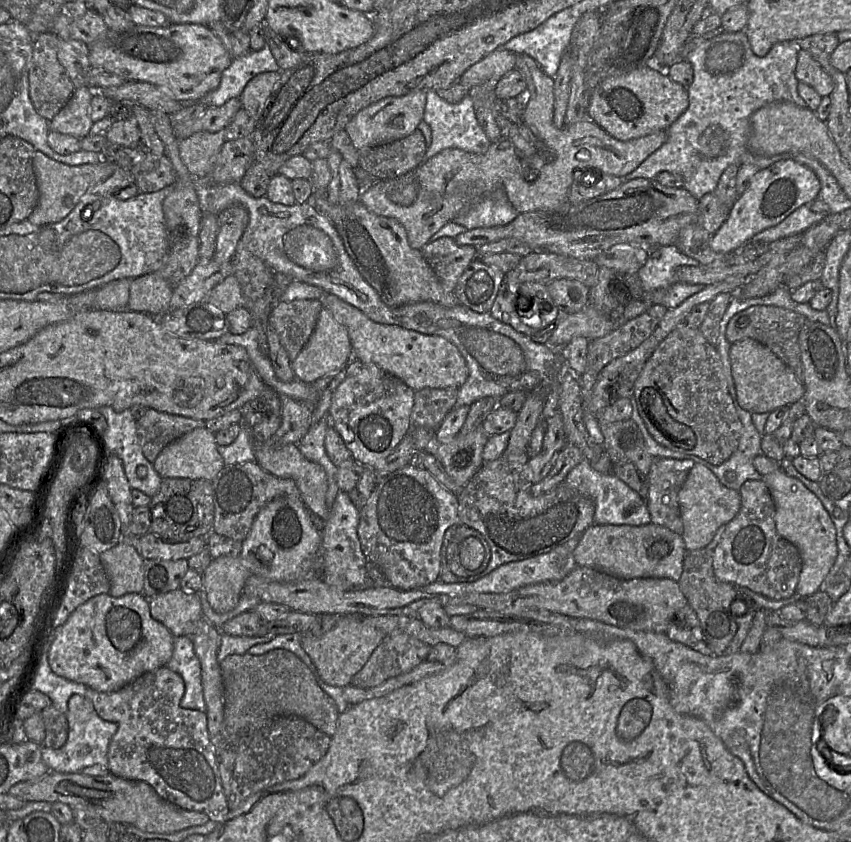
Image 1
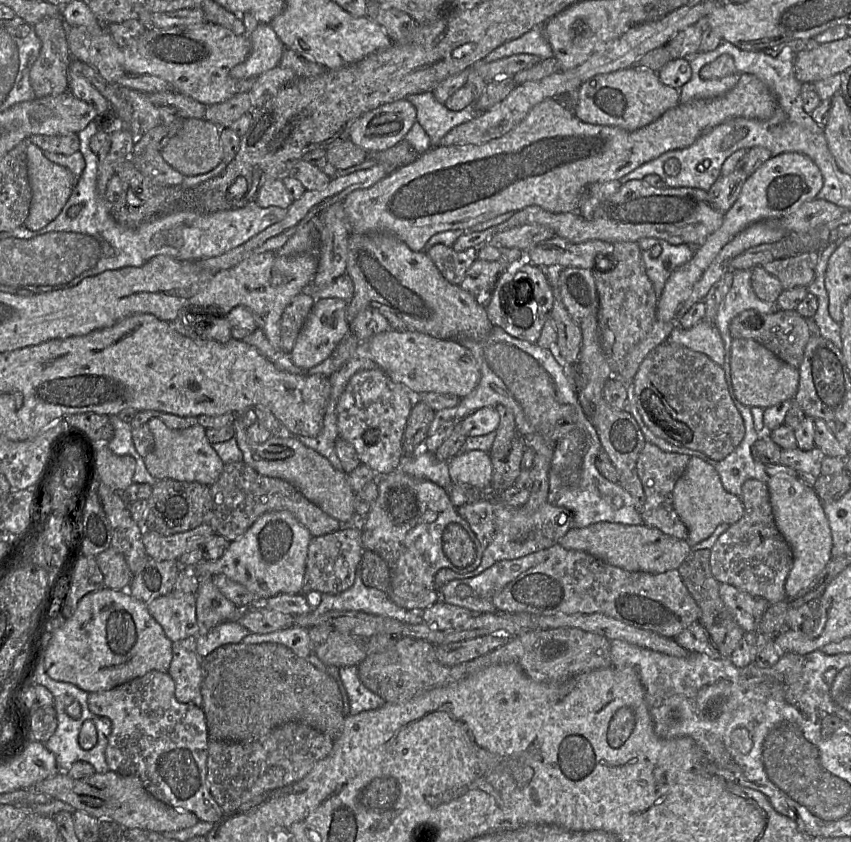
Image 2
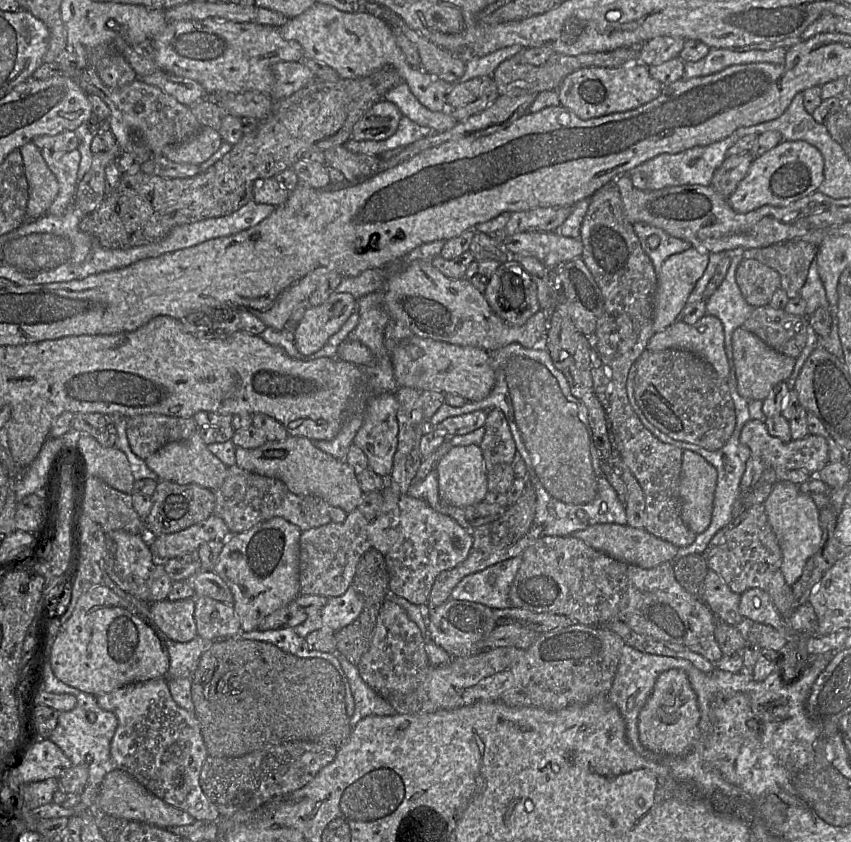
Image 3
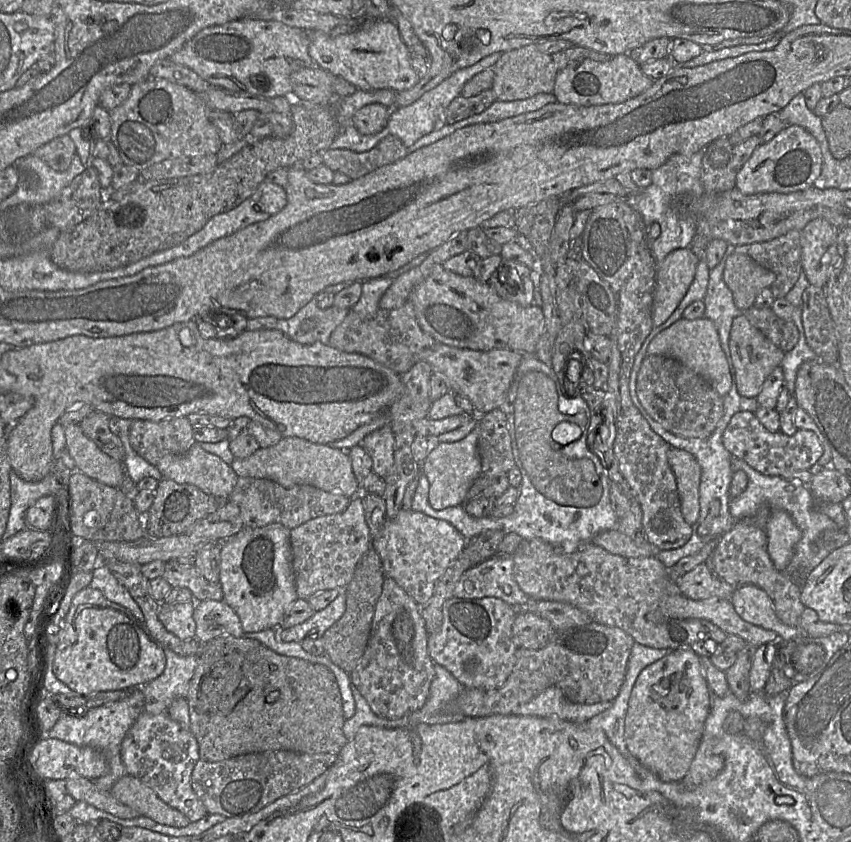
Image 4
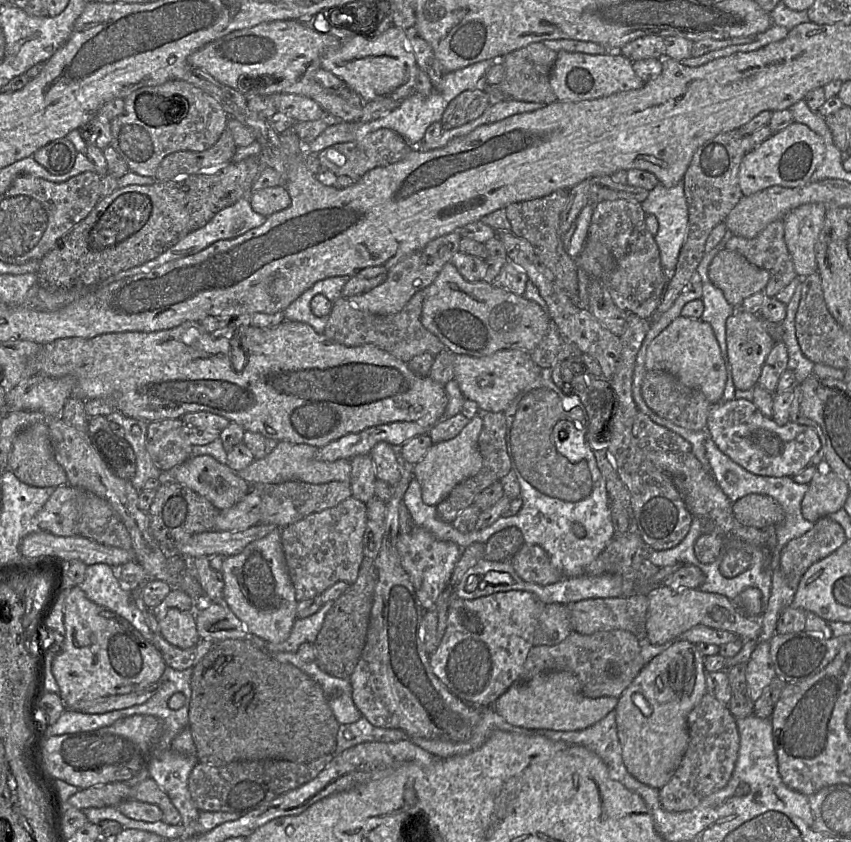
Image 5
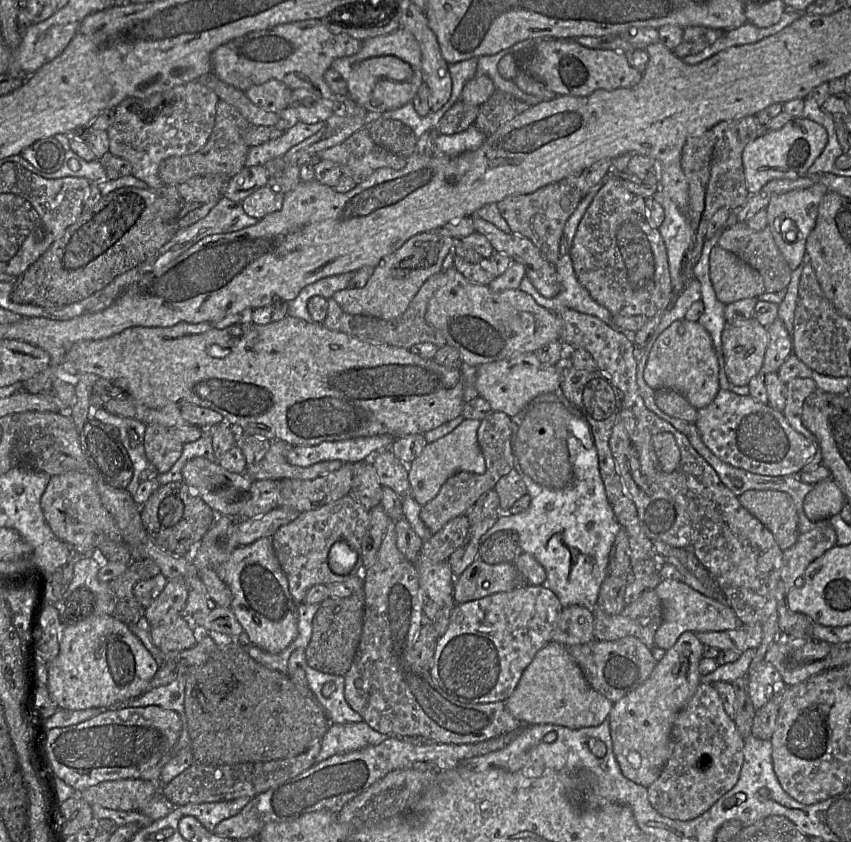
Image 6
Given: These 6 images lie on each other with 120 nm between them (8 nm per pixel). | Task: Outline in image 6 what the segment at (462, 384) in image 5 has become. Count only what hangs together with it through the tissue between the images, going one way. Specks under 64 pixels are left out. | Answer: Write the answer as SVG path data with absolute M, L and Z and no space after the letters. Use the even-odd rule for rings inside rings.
M529 352L479 365L475 387L478 395L489 402L492 411L501 411L512 417L538 395L560 391L561 380L562 373L559 366L544 364L534 353Z

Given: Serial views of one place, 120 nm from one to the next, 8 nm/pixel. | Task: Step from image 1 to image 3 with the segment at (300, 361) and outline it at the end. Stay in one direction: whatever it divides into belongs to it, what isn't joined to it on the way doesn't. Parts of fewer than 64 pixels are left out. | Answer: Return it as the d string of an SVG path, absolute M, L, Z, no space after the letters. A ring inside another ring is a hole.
M333 293L323 304L309 307L294 329L298 351L305 357L311 357L356 310L357 300L350 293Z

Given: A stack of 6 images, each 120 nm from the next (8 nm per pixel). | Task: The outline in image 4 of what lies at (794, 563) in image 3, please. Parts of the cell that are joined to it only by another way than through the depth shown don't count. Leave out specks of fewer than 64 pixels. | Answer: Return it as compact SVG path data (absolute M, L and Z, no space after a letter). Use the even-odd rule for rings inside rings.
M772 510L765 531L768 537L768 553L775 568L784 572L790 563L796 544L802 534L791 515L784 510Z

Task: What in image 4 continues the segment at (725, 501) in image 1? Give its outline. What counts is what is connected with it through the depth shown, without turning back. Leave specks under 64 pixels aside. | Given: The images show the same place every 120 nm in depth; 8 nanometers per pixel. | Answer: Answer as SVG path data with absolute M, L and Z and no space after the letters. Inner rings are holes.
M670 448L668 463L675 475L685 521L693 525L699 518L699 486L701 466L694 455L686 450Z

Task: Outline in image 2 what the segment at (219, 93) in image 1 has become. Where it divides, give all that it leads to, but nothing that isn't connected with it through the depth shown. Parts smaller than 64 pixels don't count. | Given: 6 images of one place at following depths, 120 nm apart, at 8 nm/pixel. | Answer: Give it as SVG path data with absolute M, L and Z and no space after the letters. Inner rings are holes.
M260 23L249 37L251 51L244 62L231 69L230 76L233 79L258 77L280 65L283 52L287 48L270 24Z

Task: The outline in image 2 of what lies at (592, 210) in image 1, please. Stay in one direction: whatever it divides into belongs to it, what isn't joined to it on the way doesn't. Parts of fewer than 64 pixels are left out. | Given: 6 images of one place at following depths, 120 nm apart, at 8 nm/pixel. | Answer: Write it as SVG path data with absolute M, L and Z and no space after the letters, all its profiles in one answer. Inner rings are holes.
M637 179L623 183L614 195L596 208L591 219L585 219L576 211L553 213L540 206L528 206L513 212L508 220L499 225L461 235L451 247L456 252L480 247L496 233L527 224L546 225L555 235L572 243L590 240L638 242L642 238L651 237L663 239L672 245L687 244L696 247L722 225L723 218L724 213L713 206L705 190L692 187L661 189Z

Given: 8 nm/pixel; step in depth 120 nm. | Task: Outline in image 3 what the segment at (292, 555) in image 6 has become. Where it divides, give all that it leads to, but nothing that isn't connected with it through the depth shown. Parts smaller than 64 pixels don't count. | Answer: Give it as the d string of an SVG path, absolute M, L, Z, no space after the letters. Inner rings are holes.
M356 508L341 523L329 523L302 531L299 545L300 595L335 598L351 586L362 555L371 548L367 534L368 521Z

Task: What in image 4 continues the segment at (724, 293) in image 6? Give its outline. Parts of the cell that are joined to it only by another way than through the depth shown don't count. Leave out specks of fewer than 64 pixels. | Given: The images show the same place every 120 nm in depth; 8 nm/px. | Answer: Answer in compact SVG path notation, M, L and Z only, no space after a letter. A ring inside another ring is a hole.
M732 253L726 258L723 280L731 290L736 307L746 311L754 307L757 295L765 288L770 288L776 279L774 272L760 266L748 255Z

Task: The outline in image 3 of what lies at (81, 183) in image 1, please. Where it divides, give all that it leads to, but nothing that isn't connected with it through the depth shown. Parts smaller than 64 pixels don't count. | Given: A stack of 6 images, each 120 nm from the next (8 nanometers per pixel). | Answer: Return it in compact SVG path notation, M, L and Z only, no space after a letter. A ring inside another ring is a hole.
M36 139L19 148L29 185L27 220L46 215L59 192L57 178L42 158L41 150L35 146Z

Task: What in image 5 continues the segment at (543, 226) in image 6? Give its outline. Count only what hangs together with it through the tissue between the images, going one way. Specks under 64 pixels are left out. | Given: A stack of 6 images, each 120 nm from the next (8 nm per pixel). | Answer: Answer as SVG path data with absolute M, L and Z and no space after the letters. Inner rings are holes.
M559 189L541 198L512 203L505 208L505 213L511 225L510 231L531 244L539 261L553 273L559 286L579 307L577 261L564 249L560 232L560 216L568 202L568 196L569 189Z

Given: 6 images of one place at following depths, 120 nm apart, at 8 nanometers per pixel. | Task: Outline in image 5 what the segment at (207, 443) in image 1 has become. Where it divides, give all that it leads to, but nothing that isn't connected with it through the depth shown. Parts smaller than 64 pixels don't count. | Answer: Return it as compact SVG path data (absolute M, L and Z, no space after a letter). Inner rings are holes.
M211 455L191 456L172 469L172 478L206 497L218 510L238 503L251 489L251 484Z

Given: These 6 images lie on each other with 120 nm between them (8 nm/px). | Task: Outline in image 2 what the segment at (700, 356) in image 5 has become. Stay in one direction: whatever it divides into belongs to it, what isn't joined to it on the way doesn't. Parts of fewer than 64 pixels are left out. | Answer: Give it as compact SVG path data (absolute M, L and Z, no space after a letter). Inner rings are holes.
M705 319L689 329L677 325L666 342L683 345L703 353L720 366L724 364L725 351L722 337L717 327Z

